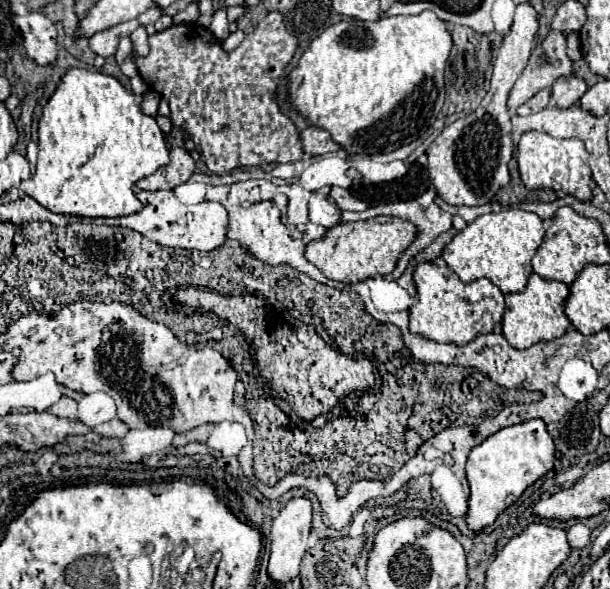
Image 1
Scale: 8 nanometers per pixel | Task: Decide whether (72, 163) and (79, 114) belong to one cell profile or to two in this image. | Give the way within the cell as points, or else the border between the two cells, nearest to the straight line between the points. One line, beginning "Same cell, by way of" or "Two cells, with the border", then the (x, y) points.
Same cell, by way of (78, 139)

